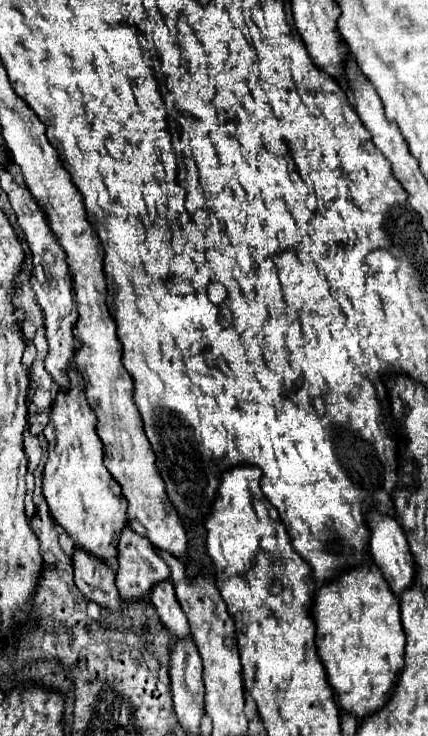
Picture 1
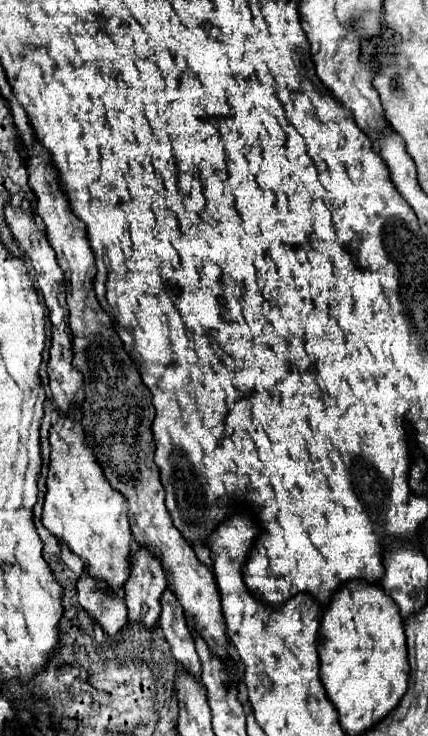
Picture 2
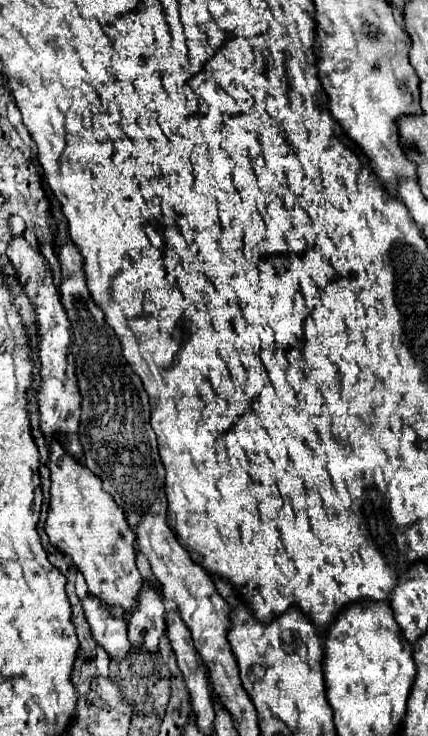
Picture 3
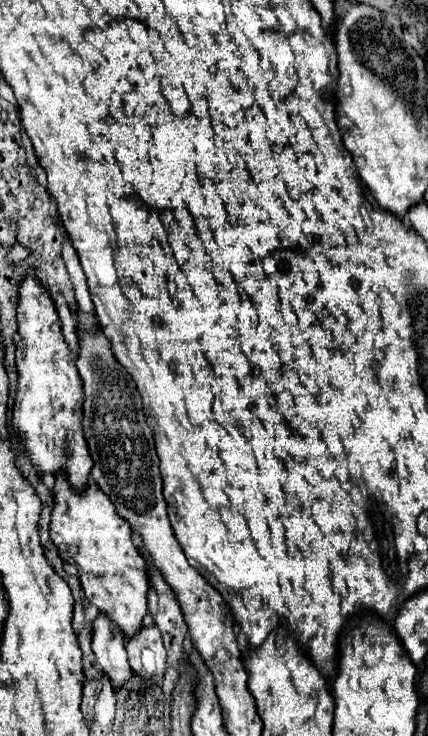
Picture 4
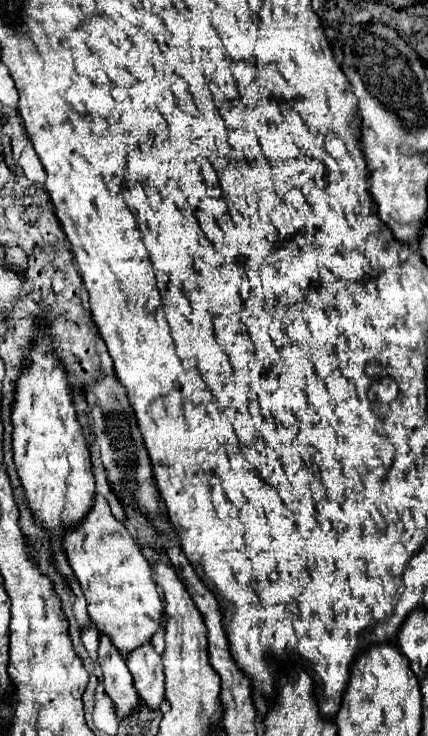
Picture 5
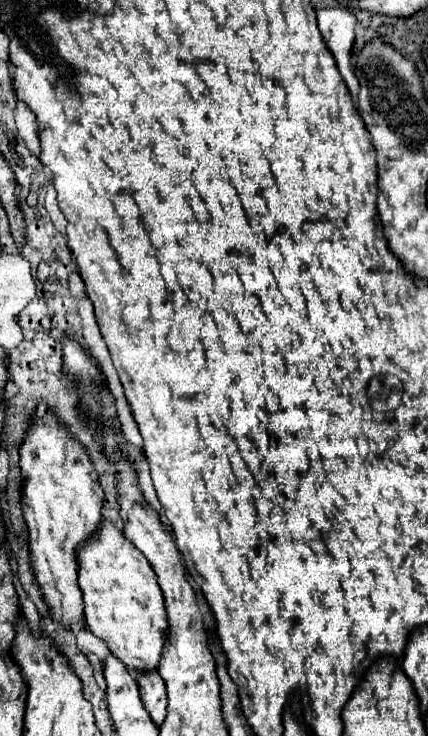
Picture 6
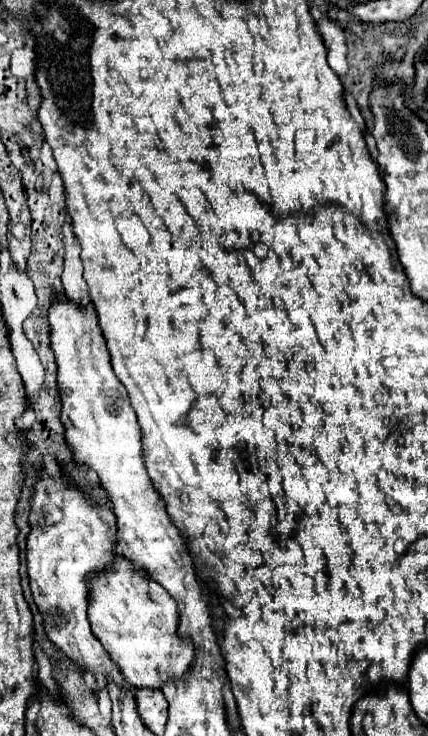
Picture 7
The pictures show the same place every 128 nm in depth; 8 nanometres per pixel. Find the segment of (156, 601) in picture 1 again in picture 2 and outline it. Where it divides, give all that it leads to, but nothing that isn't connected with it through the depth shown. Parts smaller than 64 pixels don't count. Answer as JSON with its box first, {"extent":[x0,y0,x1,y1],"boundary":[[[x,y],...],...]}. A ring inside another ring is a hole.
{"extent":[158,588,200,678],"boundary":[[[170,588],[164,590],[164,596],[160,598],[160,606],[162,606],[162,612],[160,612],[158,624],[172,648],[174,658],[178,662],[182,662],[184,668],[192,676],[200,678],[200,658],[194,648],[194,638],[186,624],[184,610],[180,608],[180,602],[176,600],[176,596]]]}

